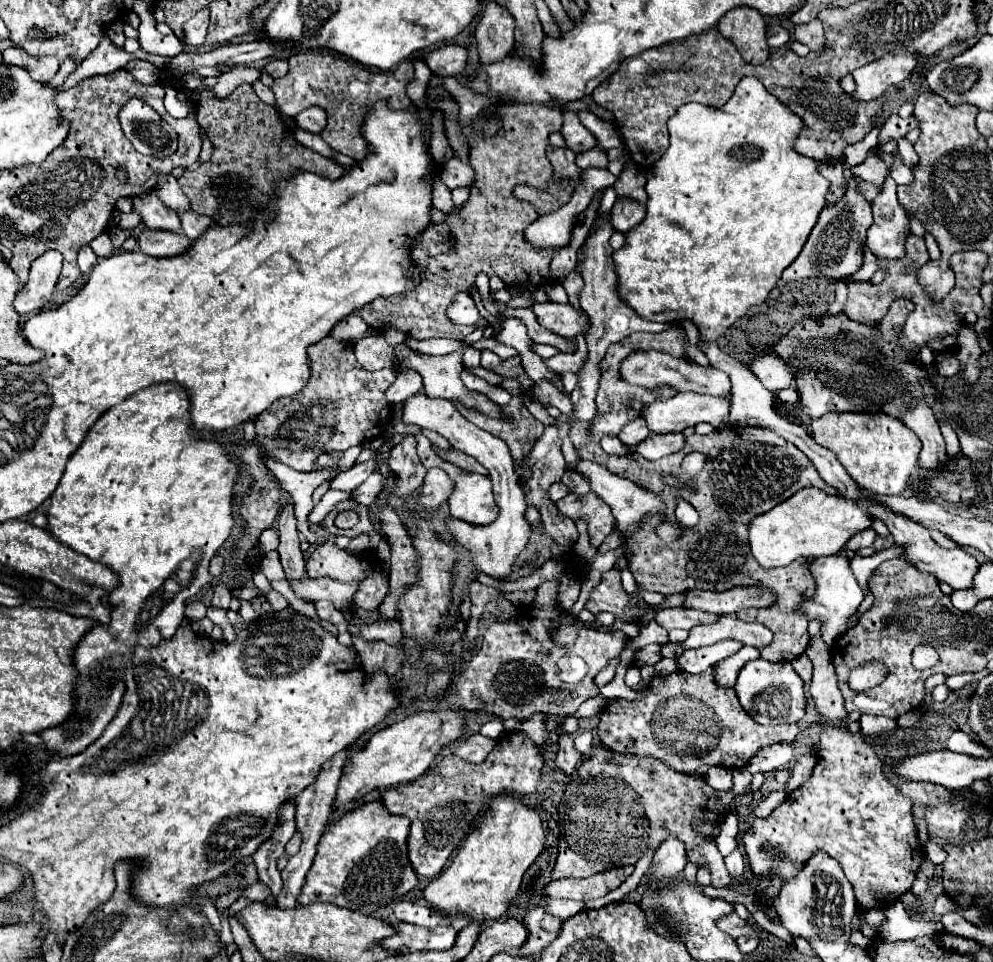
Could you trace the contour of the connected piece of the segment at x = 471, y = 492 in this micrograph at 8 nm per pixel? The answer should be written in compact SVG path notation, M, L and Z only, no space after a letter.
M443 463L443 469L455 479L455 491L449 497L449 509L455 519L489 525L497 519L497 505L491 491L491 481L485 475L463 473L451 463Z

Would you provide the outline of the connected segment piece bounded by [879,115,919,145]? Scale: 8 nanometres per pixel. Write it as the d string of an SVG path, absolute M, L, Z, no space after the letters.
M889 115L889 117L885 119L885 125L883 125L881 133L879 133L879 145L887 143L887 141L893 139L893 137L901 139L901 137L905 137L907 131L917 129L917 127L919 127L919 123L917 123L917 117L915 117L915 115L911 115L911 117L907 117L907 119L901 119L899 115Z

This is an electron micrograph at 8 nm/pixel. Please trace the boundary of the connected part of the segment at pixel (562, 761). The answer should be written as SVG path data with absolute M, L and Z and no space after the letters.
M567 733L561 735L561 737L559 737L559 751L557 751L557 757L555 757L557 767L559 767L567 777L571 777L573 771L575 771L575 765L579 763L579 759L581 759L581 753L573 747L571 735L567 735Z

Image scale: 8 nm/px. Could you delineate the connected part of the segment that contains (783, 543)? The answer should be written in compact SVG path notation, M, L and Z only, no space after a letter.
M803 489L797 491L787 501L779 503L771 511L757 515L749 523L749 545L755 561L763 569L777 569L785 567L799 557L823 557L839 553L847 539L861 529L871 527L867 509L861 505L853 505L837 495L827 495L819 489Z

